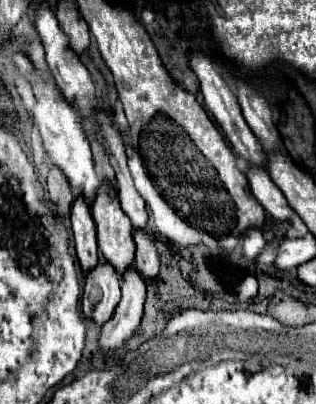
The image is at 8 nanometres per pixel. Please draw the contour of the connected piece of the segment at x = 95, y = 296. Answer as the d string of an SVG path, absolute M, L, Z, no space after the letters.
M100 260L100 264L86 276L82 294L82 314L96 326L104 326L116 304L120 302L120 274Z

